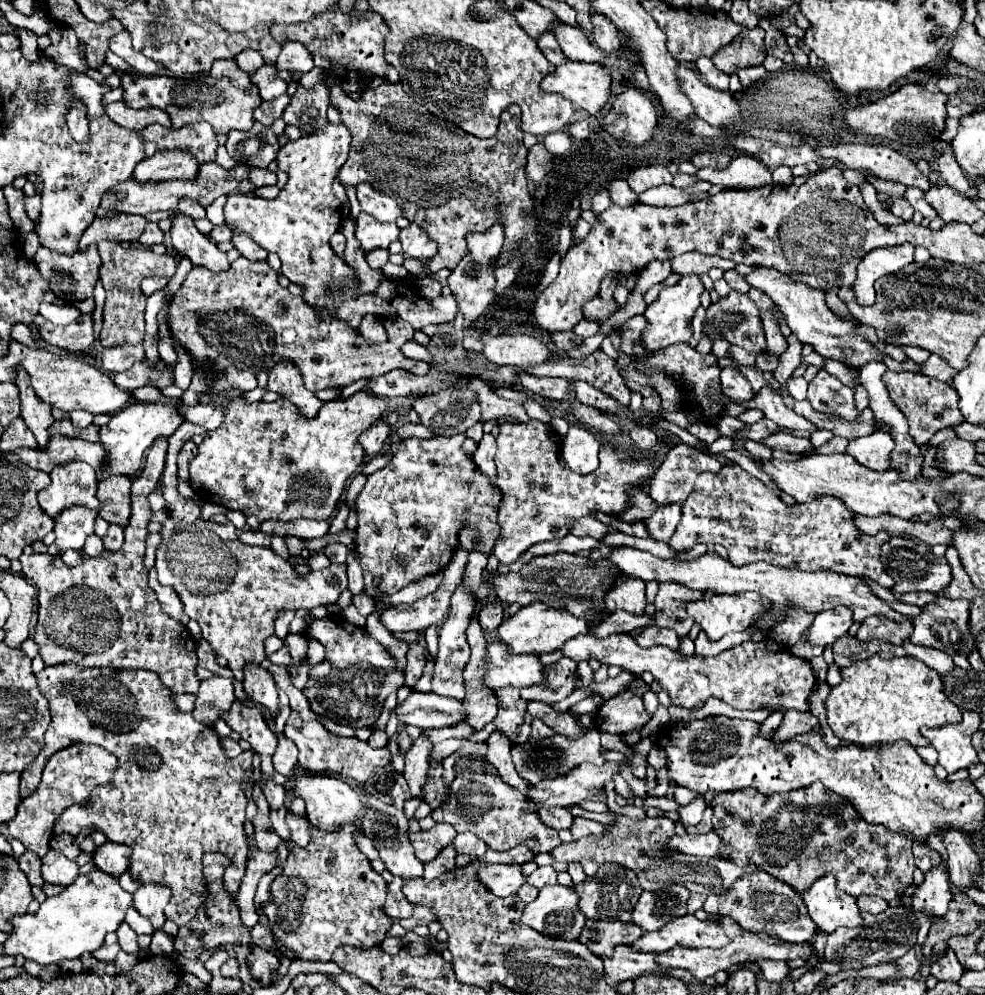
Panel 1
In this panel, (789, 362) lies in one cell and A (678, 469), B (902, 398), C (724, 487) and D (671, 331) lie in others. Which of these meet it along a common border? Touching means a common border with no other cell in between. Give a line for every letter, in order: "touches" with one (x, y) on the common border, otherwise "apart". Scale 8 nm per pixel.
A: apart
B: apart
C: apart
D: apart

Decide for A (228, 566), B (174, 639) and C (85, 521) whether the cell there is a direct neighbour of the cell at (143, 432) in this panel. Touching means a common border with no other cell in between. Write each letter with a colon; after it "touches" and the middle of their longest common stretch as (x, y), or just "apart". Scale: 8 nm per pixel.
A: touches (175, 429)
B: touches (146, 454)
C: apart

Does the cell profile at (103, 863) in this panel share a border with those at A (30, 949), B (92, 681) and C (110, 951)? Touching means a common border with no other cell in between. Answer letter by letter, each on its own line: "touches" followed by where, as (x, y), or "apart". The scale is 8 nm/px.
A: touches (106, 872)
B: touches (127, 846)
C: apart

